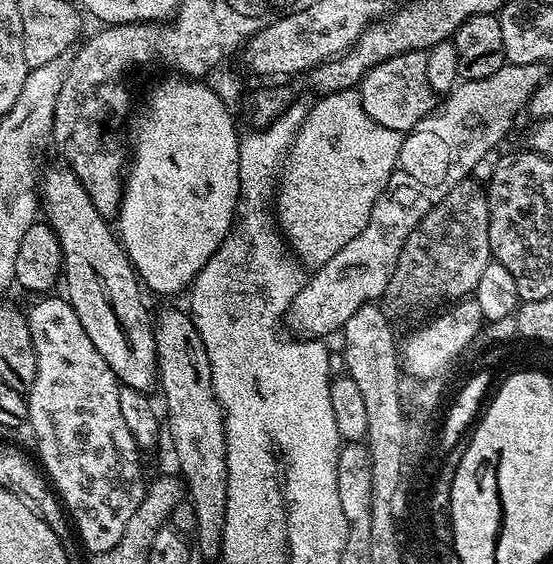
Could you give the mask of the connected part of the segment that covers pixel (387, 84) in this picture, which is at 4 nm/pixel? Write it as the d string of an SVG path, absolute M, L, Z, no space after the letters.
M406 51L379 62L366 72L358 89L358 100L371 119L386 128L406 133L415 127L435 107L435 93L427 84L424 52Z

